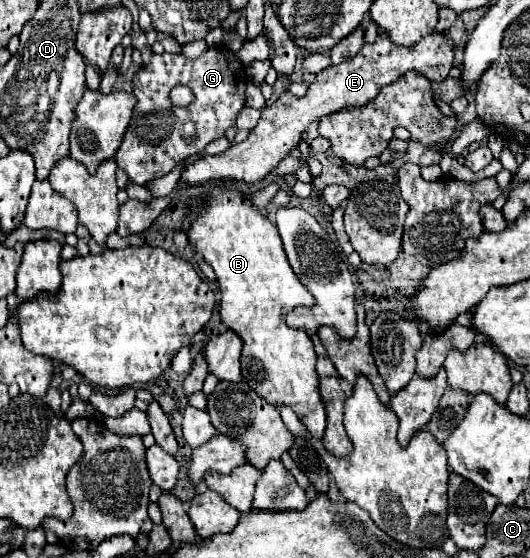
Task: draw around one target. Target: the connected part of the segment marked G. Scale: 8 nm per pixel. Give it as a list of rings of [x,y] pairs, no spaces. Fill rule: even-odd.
[[[209,48],[207,54],[195,60],[189,60],[183,54],[153,54],[151,62],[133,78],[137,104],[127,134],[115,154],[117,166],[125,170],[135,184],[145,184],[165,176],[185,156],[199,154],[211,140],[221,138],[225,130],[235,124],[237,112],[245,106],[245,84],[247,78],[241,62],[225,48]],[[177,84],[189,86],[193,94],[197,94],[189,106],[189,122],[179,122],[179,118],[159,118],[159,112],[173,108],[169,95]]]

